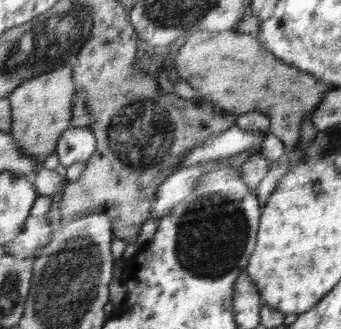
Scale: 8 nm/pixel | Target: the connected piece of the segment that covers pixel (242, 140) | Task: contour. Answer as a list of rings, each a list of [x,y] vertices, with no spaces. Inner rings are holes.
[[[232,126],[225,132],[208,138],[201,146],[196,146],[186,153],[181,160],[179,169],[195,166],[209,160],[234,156],[242,150],[252,149],[254,146],[261,146],[268,133],[257,132],[256,130],[241,130],[238,126]]]

